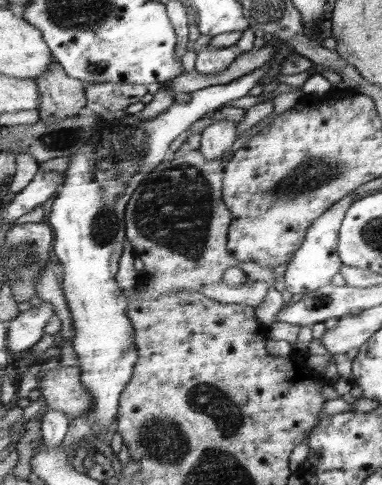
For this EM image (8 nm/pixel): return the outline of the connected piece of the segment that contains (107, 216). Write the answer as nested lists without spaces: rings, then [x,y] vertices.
[[[263,65],[262,67],[252,70],[248,75],[241,76],[229,84],[215,85],[207,88],[202,88],[201,90],[190,93],[191,99],[187,103],[174,103],[164,112],[159,114],[155,118],[141,118],[140,113],[138,114],[128,114],[127,116],[122,116],[117,120],[109,120],[107,117],[103,118],[103,115],[100,115],[100,120],[98,120],[98,125],[100,126],[100,132],[97,134],[92,134],[92,137],[86,142],[86,145],[81,150],[77,152],[72,152],[70,156],[68,168],[63,173],[64,182],[61,183],[60,189],[56,192],[55,198],[53,198],[53,204],[51,204],[51,212],[49,212],[49,225],[54,229],[54,250],[55,256],[59,259],[61,266],[63,266],[63,293],[66,298],[69,310],[72,316],[72,326],[75,330],[74,337],[72,338],[73,350],[79,358],[79,368],[81,369],[82,383],[90,390],[90,393],[94,397],[94,404],[92,404],[90,414],[88,415],[89,421],[91,422],[91,431],[93,434],[97,434],[99,431],[104,431],[109,427],[113,426],[115,420],[118,416],[118,408],[121,393],[127,384],[130,383],[131,377],[133,376],[134,366],[137,363],[137,348],[135,348],[134,342],[134,326],[130,321],[130,318],[126,315],[126,308],[129,306],[129,300],[125,298],[125,292],[117,286],[115,282],[115,274],[117,274],[117,268],[119,268],[119,258],[121,258],[121,252],[123,252],[123,240],[125,240],[125,232],[123,228],[126,228],[126,224],[123,224],[123,214],[126,214],[127,203],[130,202],[131,195],[134,194],[137,187],[142,183],[142,180],[146,178],[150,172],[159,168],[160,164],[168,157],[169,153],[169,144],[179,136],[183,134],[185,130],[189,130],[193,126],[196,120],[199,120],[201,117],[204,117],[207,112],[216,110],[223,104],[231,102],[231,100],[239,100],[243,96],[247,96],[250,90],[253,90],[255,86],[261,82],[261,78],[271,70],[271,65]]]

